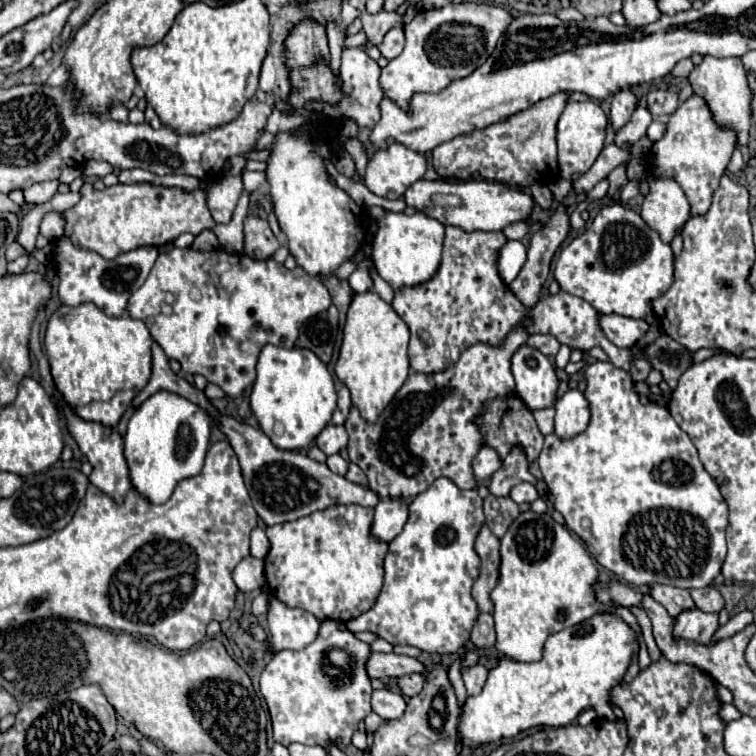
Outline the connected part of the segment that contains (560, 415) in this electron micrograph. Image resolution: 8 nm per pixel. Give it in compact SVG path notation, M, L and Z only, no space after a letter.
M578 389L566 391L562 399L556 401L556 427L554 433L560 439L572 439L588 427L590 407Z

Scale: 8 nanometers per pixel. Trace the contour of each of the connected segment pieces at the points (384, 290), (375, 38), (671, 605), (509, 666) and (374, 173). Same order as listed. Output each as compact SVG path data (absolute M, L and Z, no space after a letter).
M372 271L372 279L374 279L374 287L372 287L372 291L374 293L378 293L386 303L392 303L392 299L394 299L394 291L392 291L392 287L376 273L376 271Z
M362 11L362 25L364 25L364 33L368 37L368 41L372 45L380 45L382 43L382 35L394 27L394 25L402 25L402 15L398 13L388 13L388 11L380 11L376 15L370 15L366 11Z
M652 585L650 595L668 611L670 617L678 617L682 611L694 609L694 601L688 589L668 587L668 585Z
M596 613L594 617L562 629L558 633L552 633L546 639L544 645L544 657L538 663L520 663L504 657L490 673L488 681L482 689L480 695L468 697L466 705L462 707L460 715L460 733L462 741L470 747L482 745L482 743L492 743L502 737L514 737L524 729L538 727L538 725L548 725L548 727L564 727L576 721L576 717L584 709L594 709L598 717L608 719L608 721L618 721L614 715L608 699L612 687L616 687L622 677L626 675L632 659L638 655L640 649L640 635L616 613Z
M394 143L384 151L376 151L368 161L364 185L388 199L398 199L414 181L426 173L426 157Z

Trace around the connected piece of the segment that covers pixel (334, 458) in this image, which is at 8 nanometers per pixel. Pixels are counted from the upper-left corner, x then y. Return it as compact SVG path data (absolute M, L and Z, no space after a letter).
M330 455L326 463L328 463L330 471L334 471L338 475L346 475L346 471L348 471L348 463L340 455Z

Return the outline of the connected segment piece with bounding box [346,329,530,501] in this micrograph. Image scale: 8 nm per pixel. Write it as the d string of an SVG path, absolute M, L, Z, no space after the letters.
M512 329L502 345L476 343L462 351L456 365L440 373L424 375L412 371L378 423L366 423L358 409L352 407L346 421L350 435L348 455L366 473L372 491L380 495L380 481L386 479L384 485L392 499L410 501L438 477L452 479L460 489L476 489L472 459L484 445L476 419L484 415L488 401L514 393L510 357L528 337L526 329Z

